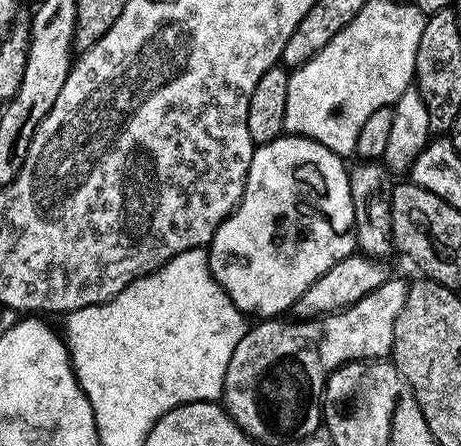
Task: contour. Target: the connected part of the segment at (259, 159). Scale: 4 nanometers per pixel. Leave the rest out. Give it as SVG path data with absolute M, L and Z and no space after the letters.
M285 134L274 142L259 145L252 153L250 170L246 174L246 186L244 196L240 199L240 205L220 223L218 230L212 236L212 241L206 245L206 251L210 262L210 274L214 274L218 286L222 286L222 290L226 292L230 302L234 302L234 306L238 306L240 312L252 318L276 318L287 313L296 303L297 298L315 280L322 278L322 274L326 274L326 270L330 270L330 266L334 266L334 262L342 262L342 258L351 256L357 251L354 202L350 198L350 182L345 161L338 154L326 150L326 146L313 140L307 140L304 136Z

